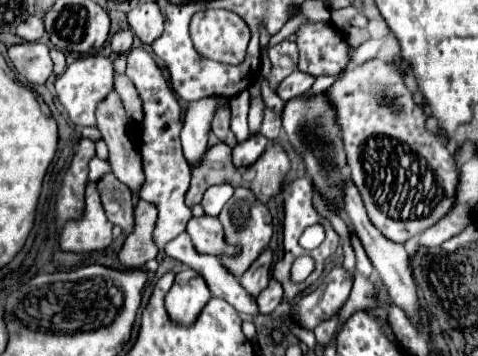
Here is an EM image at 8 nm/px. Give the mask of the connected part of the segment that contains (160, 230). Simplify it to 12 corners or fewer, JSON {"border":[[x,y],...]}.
{"border":[[127,55],[143,99],[145,183],[159,251],[185,231],[189,163],[181,105],[155,59]]}

